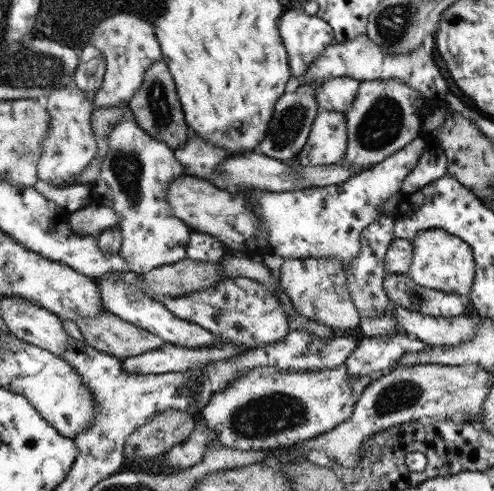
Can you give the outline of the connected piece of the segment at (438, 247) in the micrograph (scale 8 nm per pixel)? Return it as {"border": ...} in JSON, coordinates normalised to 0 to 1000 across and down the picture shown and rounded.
{"border":[[[895,466],[854,468],[842,475],[832,493],[838,517],[826,560],[834,572],[850,582],[911,599],[949,601],[964,562],[964,534],[951,499]]]}

